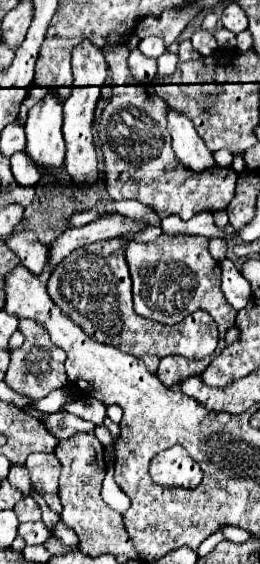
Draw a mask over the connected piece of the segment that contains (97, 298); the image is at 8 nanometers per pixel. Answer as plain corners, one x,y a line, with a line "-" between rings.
122,237
104,239
102,243
92,243
90,247
82,247
66,257
48,279
50,299
62,309
62,313
78,323
88,337
142,359
152,373
156,373
160,359
166,355
178,353
194,359
212,355
218,345
218,327
206,311
196,311
178,325
164,325
134,313
132,279
124,255
126,241
128,239

